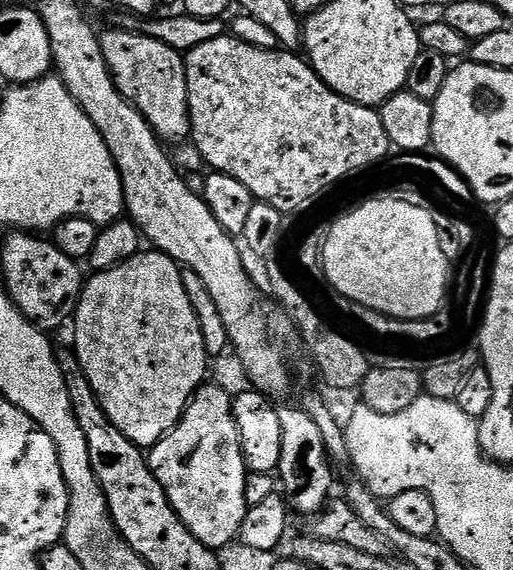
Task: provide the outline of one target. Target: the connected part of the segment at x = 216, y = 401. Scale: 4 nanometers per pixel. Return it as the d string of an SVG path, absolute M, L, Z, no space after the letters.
M203 384L193 393L175 429L148 451L149 467L163 484L167 500L183 524L204 546L222 548L241 533L245 519L245 461L239 428L233 415L232 393Z

